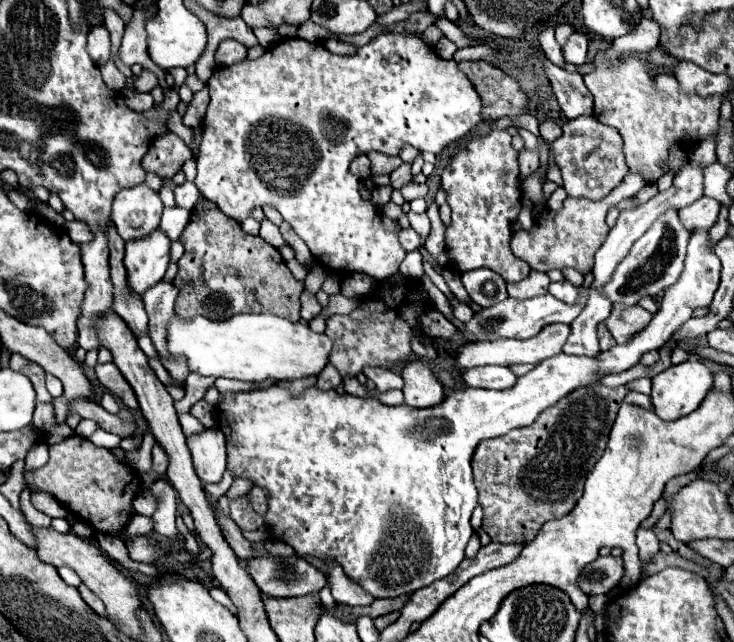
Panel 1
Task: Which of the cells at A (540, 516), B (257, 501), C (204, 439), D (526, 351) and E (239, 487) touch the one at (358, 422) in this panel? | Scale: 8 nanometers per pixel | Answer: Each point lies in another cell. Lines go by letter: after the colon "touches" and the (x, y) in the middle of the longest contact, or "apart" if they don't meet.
A: touches (514, 429)
B: touches (267, 498)
C: touches (225, 446)
D: touches (549, 357)
E: touches (246, 478)

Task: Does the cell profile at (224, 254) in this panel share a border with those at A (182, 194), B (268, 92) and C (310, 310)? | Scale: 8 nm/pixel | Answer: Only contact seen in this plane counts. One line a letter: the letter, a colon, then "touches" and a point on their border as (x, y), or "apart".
A: touches (195, 202)
B: touches (220, 209)
C: touches (300, 302)

